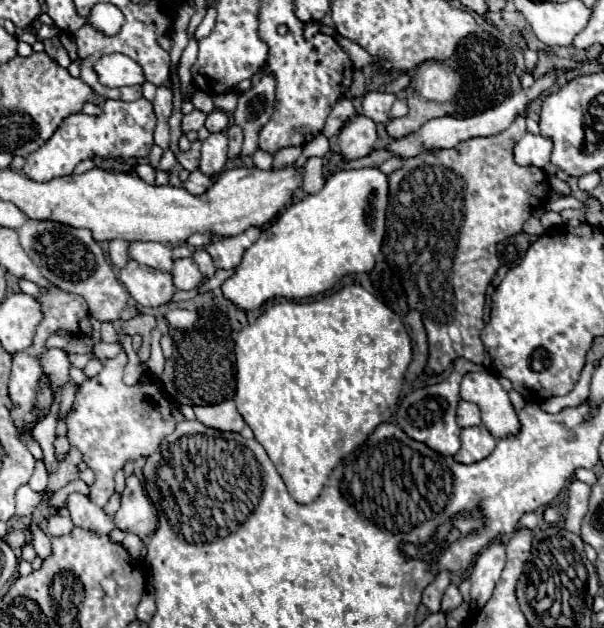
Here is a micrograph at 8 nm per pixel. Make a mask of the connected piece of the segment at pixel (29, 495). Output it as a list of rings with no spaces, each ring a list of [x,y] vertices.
[[[22,485],[16,493],[16,513],[30,515],[36,509],[36,505],[40,503],[40,499],[42,499],[42,493],[36,493],[28,485]]]

